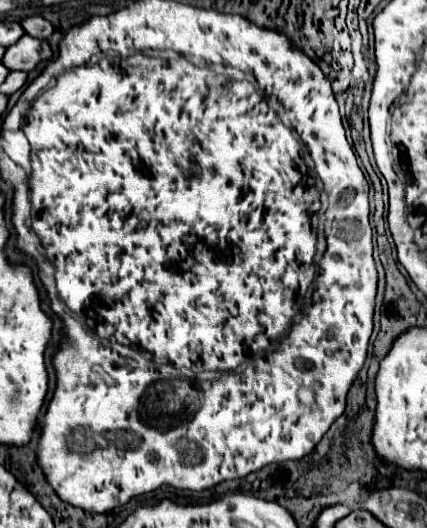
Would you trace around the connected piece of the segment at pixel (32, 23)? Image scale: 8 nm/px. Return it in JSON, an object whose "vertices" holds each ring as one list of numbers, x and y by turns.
{"vertices":[[41,16,25,18,25,20,21,22,21,26,25,28,25,32,27,32,29,36,33,36,33,38,41,38,41,40,47,40,47,38,55,32,55,26,53,26,49,20,41,18]]}

